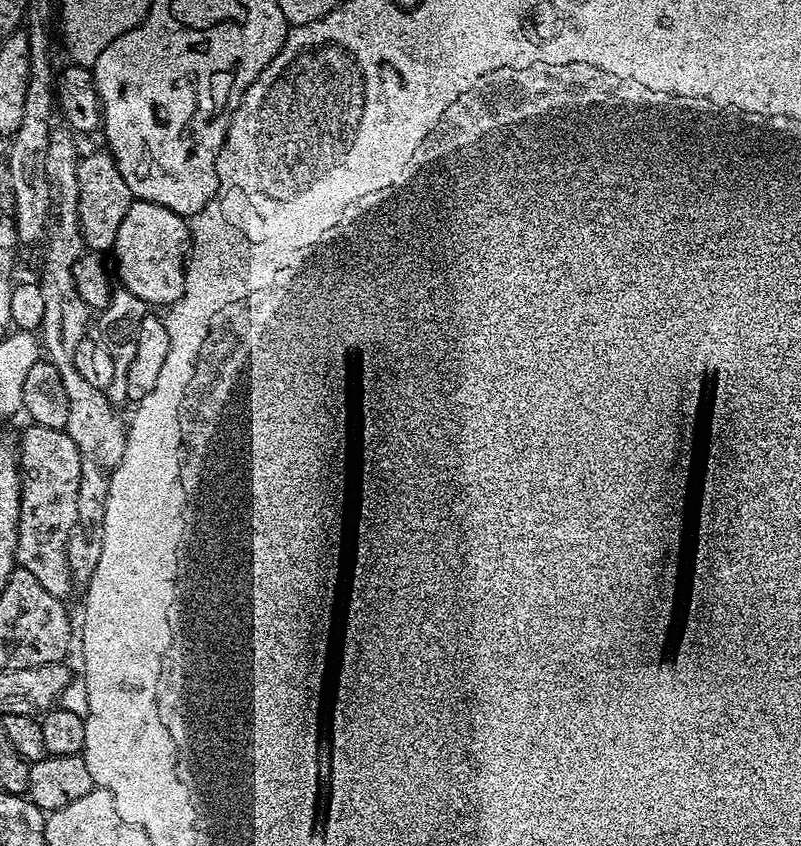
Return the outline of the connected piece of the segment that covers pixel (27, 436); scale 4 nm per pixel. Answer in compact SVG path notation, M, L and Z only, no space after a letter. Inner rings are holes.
M29 423L28 429L18 436L18 459L20 461L20 521L18 522L18 546L16 547L17 565L30 574L35 580L50 590L58 599L67 601L74 589L74 581L70 574L68 561L68 539L76 531L78 518L78 486L82 478L82 462L78 454L78 446L63 428L38 426Z

